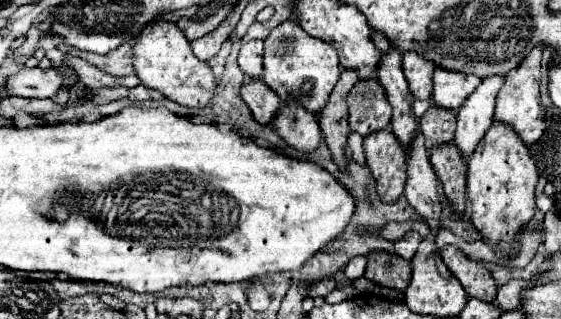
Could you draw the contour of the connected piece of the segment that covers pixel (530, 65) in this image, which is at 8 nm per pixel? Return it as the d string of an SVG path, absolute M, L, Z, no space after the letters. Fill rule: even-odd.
M529 53L525 57L525 61L521 61L521 65L517 69L507 73L505 85L497 95L495 121L511 125L511 129L515 133L519 133L519 137L523 139L525 145L537 143L541 139L541 135L543 135L543 129L545 129L545 109L541 105L539 87L541 87L541 63L539 63L539 59L533 61L533 53Z

